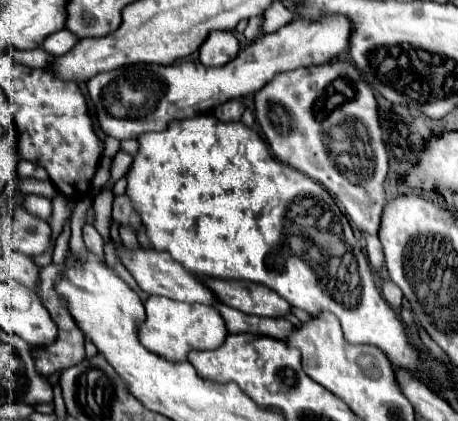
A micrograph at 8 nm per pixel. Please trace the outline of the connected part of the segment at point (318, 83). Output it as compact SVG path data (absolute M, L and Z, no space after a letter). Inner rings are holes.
M331 61L277 73L255 93L255 119L273 155L325 185L357 229L373 235L377 235L385 205L383 183L389 169L389 155L377 117L375 91L351 61ZM345 117L357 119L345 121Z

